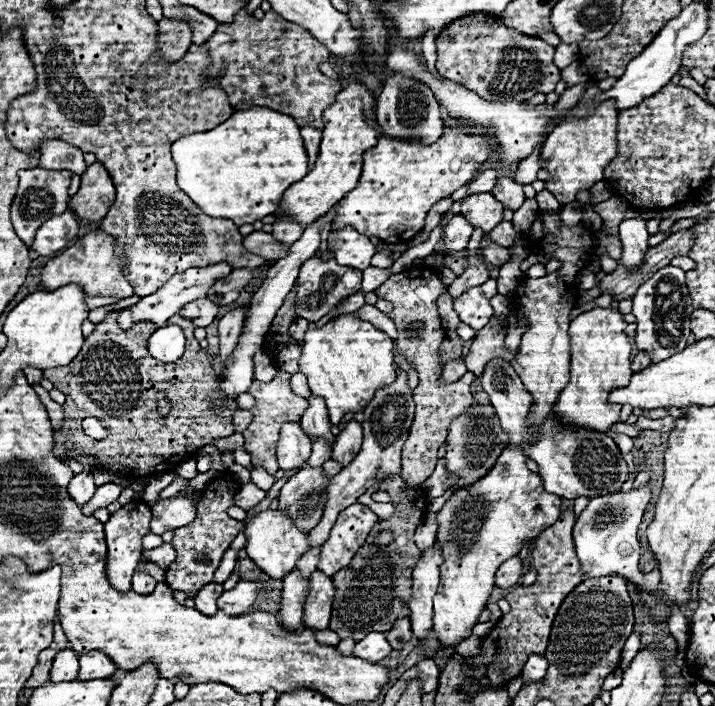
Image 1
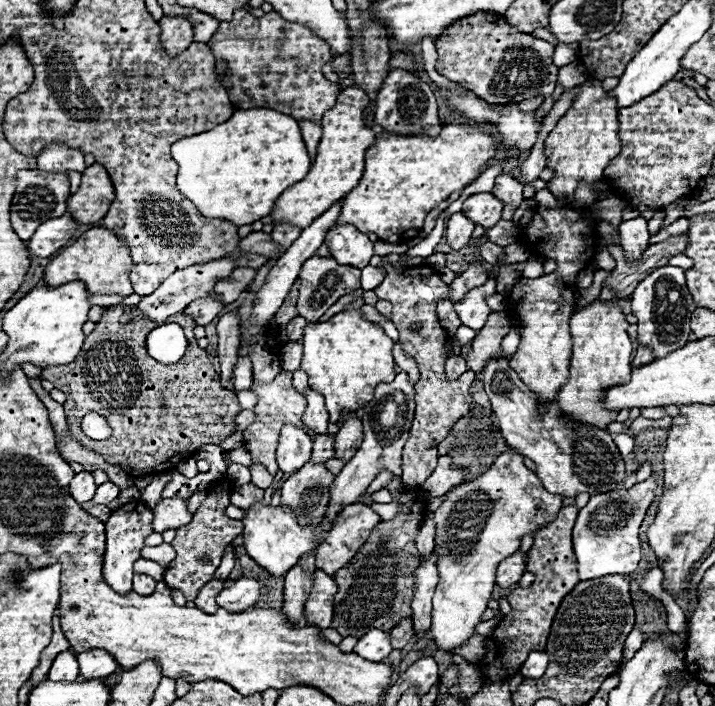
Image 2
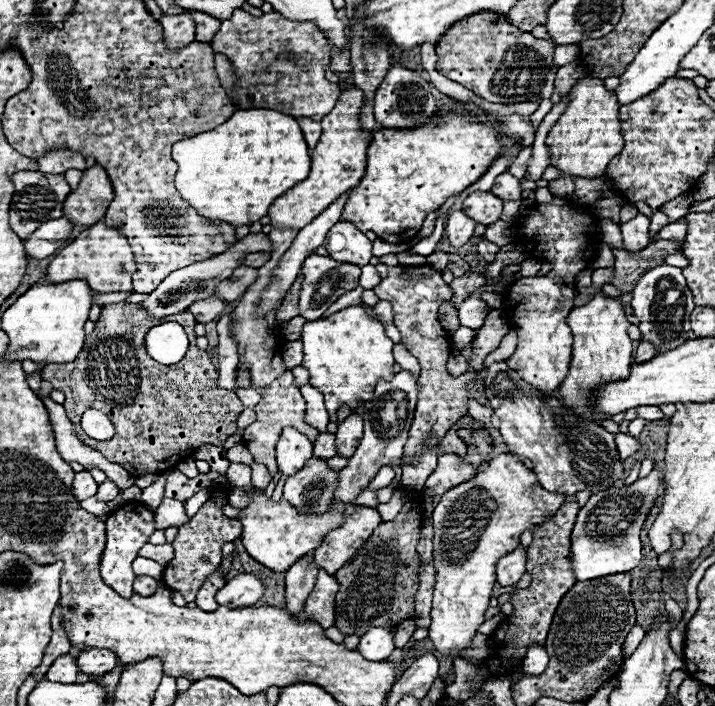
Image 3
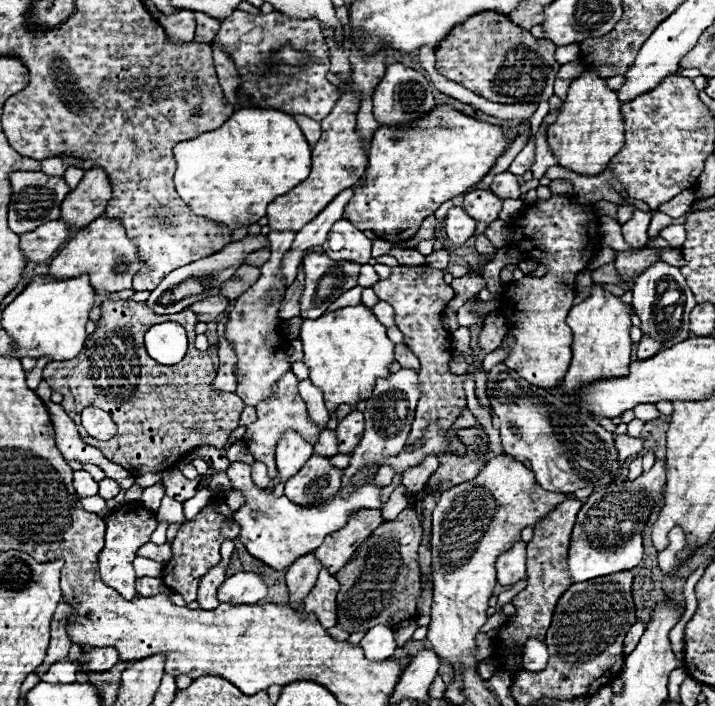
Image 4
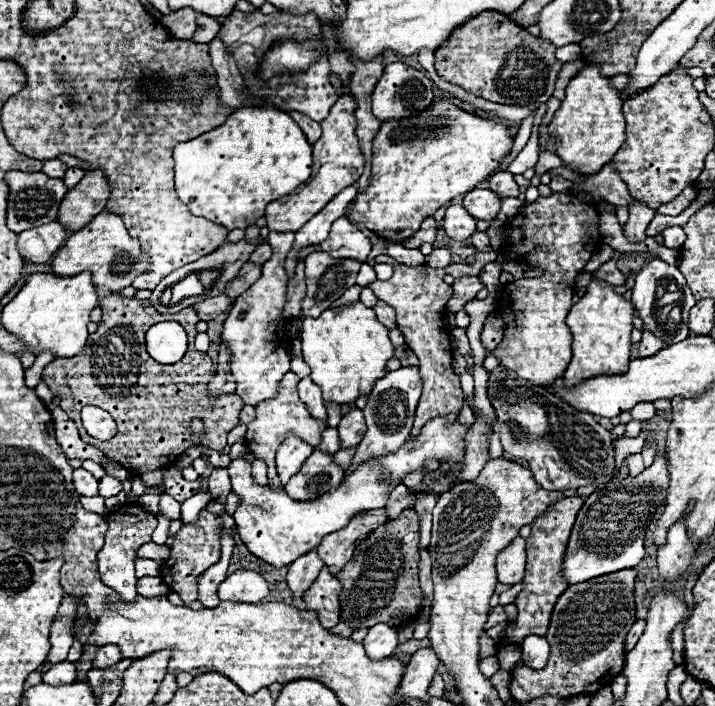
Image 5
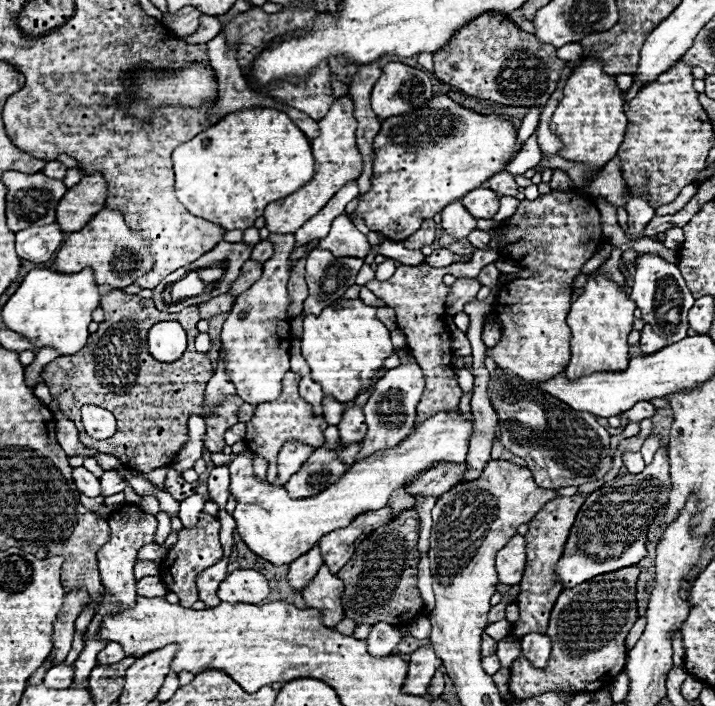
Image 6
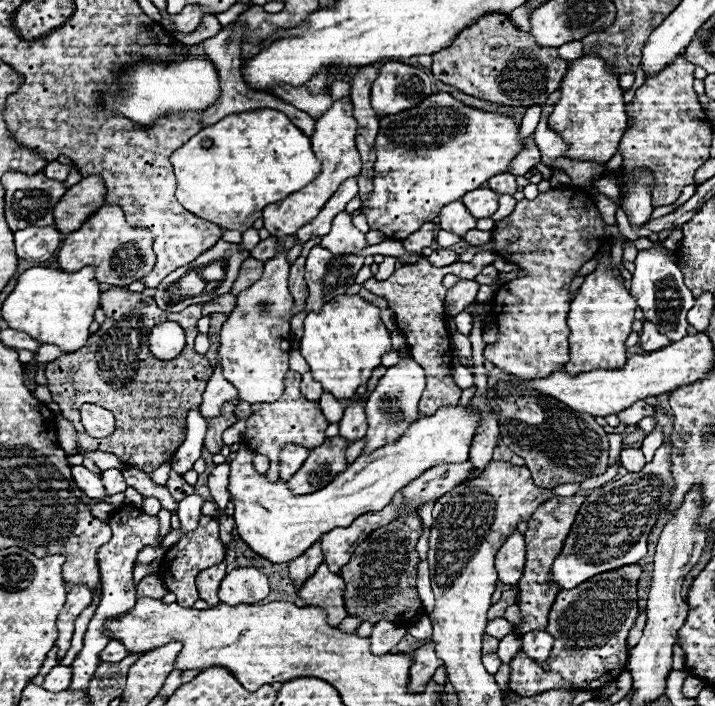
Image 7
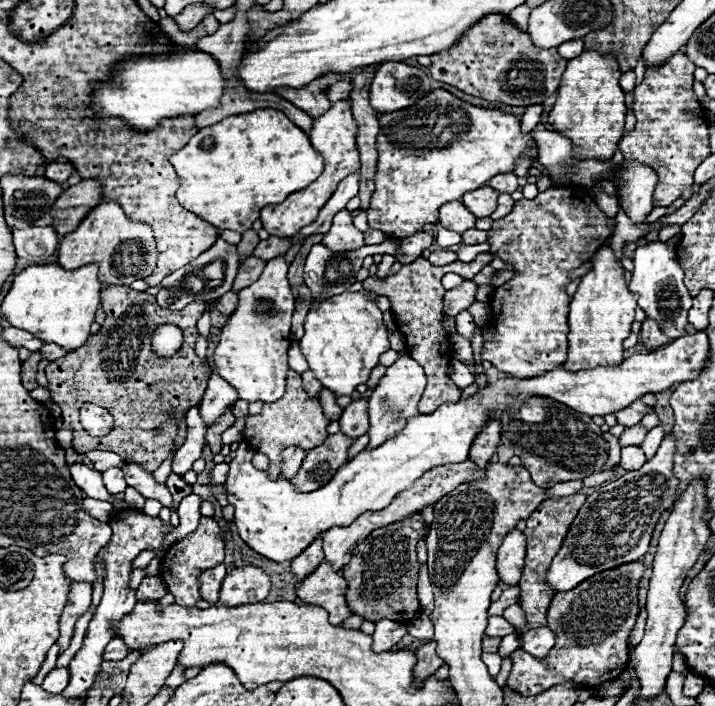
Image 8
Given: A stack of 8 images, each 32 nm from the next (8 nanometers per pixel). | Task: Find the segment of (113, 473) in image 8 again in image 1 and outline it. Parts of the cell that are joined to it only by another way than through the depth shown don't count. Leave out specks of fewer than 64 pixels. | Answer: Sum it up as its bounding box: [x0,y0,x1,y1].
[82,484,122,516]

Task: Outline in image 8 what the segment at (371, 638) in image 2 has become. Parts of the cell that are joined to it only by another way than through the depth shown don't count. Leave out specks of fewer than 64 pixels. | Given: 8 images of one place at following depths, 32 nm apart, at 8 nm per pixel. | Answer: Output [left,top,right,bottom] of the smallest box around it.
[372,620,406,652]

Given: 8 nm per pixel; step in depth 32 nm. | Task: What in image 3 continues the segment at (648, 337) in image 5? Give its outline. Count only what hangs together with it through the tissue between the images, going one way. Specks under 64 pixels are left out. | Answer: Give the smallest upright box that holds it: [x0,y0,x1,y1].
[634,342,656,364]

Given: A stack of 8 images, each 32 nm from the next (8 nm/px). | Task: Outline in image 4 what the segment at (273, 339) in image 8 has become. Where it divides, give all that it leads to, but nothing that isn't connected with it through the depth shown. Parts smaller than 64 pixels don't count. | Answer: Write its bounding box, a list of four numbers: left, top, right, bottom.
[228,230,296,406]

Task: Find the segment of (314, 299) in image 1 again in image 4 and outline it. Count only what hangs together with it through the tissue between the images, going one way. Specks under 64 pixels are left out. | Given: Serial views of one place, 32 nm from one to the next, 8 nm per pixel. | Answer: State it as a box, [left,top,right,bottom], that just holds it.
[300,254,360,320]

